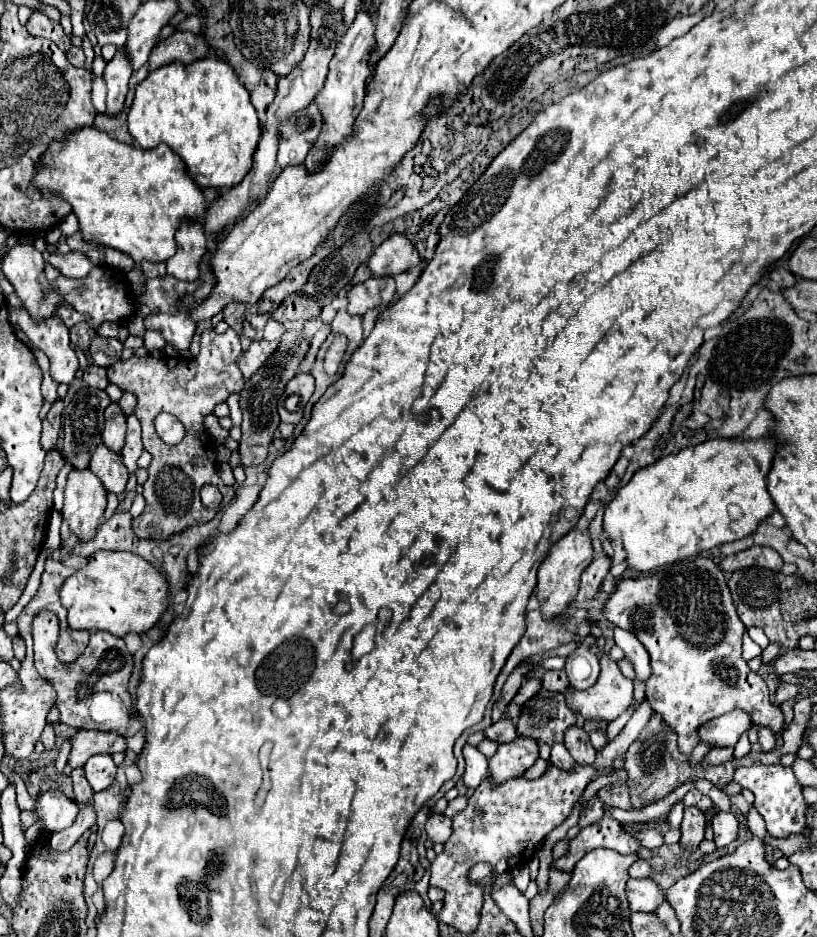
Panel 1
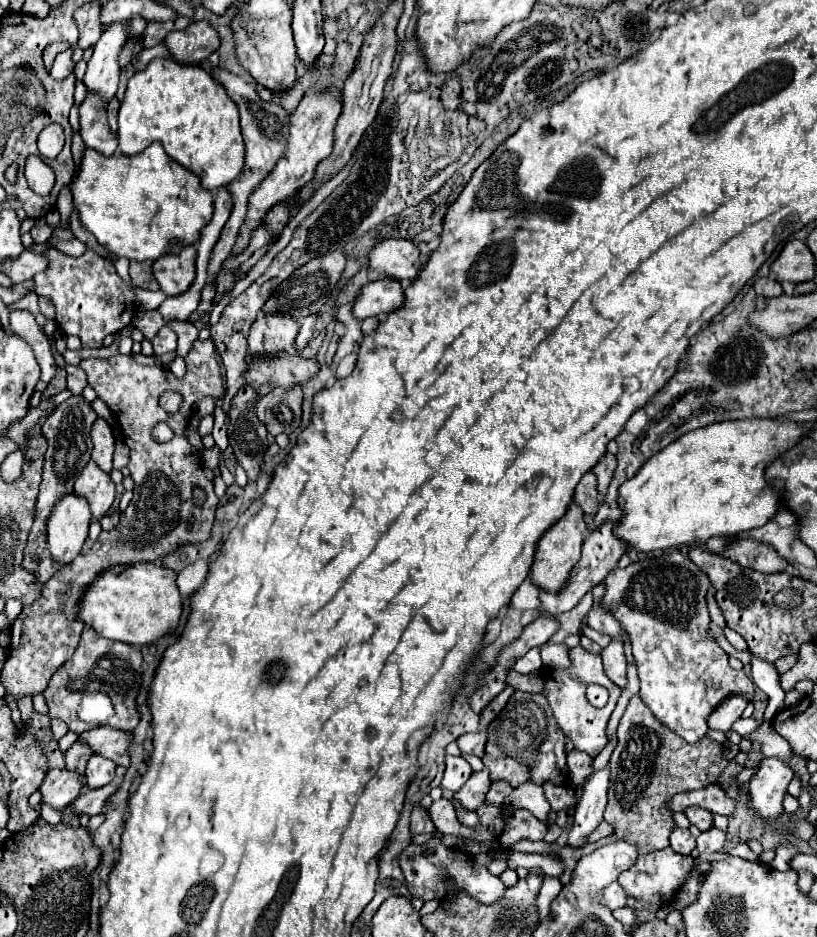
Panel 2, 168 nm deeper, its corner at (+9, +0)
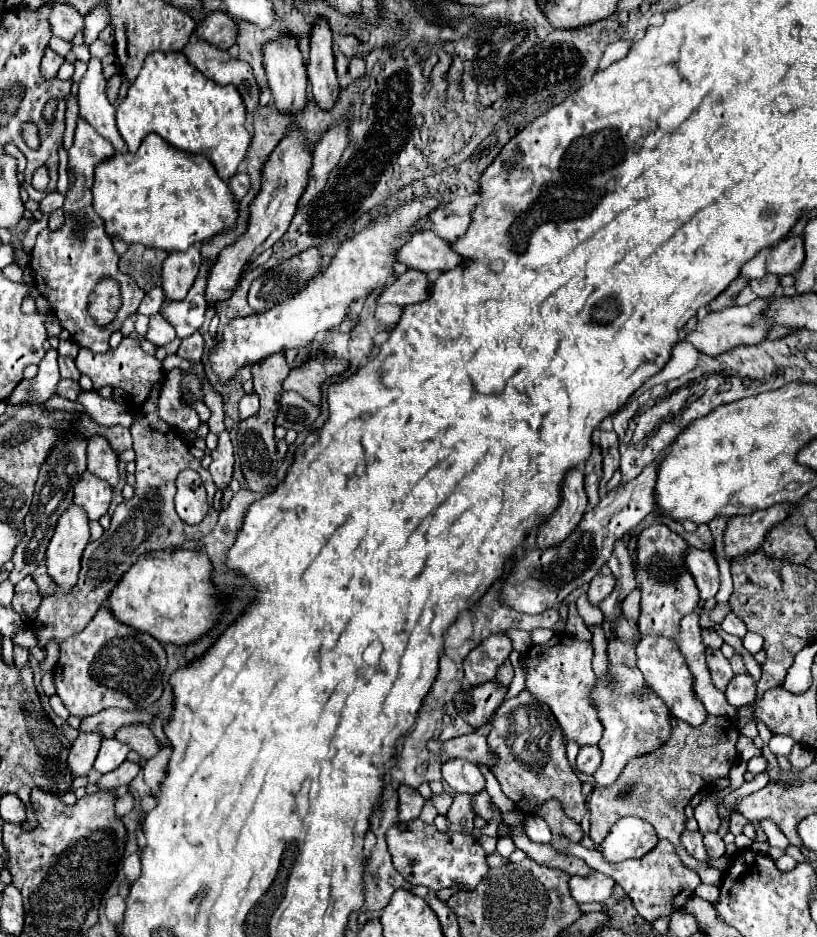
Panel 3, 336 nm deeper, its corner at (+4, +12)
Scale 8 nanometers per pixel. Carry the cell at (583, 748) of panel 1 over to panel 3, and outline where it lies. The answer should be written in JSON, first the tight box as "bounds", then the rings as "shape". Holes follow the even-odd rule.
{"bounds":[576,746,602,774],"shape":[[[582,746],[580,748],[580,754],[576,758],[578,770],[582,770],[586,774],[594,774],[600,764],[602,764],[602,752],[598,746]]]}

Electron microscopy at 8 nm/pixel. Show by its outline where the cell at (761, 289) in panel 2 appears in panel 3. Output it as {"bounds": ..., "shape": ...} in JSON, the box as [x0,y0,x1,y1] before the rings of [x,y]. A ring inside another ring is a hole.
{"bounds":[750,274,780,298],"shape":[[[766,274],[760,280],[750,280],[750,288],[758,298],[772,298],[780,292],[780,280],[778,280],[778,276]]]}

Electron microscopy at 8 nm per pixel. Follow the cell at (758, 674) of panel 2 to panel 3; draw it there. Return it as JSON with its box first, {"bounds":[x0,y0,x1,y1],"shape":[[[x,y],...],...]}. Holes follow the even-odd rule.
{"bounds":[742,632,762,654],"shape":[[[748,632],[744,638],[742,638],[742,646],[750,652],[750,654],[756,654],[762,650],[762,638],[758,634],[752,634]]]}

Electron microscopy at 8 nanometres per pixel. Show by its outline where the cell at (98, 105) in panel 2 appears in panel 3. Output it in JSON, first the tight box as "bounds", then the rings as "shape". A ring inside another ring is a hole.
{"bounds":[30,120,144,354],"shape":[[[78,120],[76,138],[74,138],[72,148],[68,150],[68,172],[74,174],[74,182],[68,184],[66,200],[62,206],[64,224],[58,230],[44,228],[38,234],[36,246],[30,256],[30,268],[34,270],[36,288],[48,300],[48,304],[54,310],[56,318],[60,320],[62,328],[66,328],[70,332],[70,338],[74,344],[78,344],[80,348],[88,348],[96,354],[104,354],[110,350],[110,346],[108,346],[110,334],[118,332],[122,322],[128,316],[138,312],[140,300],[144,298],[144,290],[138,288],[138,284],[130,276],[126,276],[118,270],[118,254],[104,230],[104,220],[94,212],[94,206],[92,206],[94,168],[112,156],[114,156],[114,148],[108,146],[100,134],[92,132],[92,128],[88,128],[88,124],[84,124],[84,120]],[[104,276],[110,276],[120,284],[122,308],[118,312],[118,318],[108,328],[96,328],[96,324],[92,324],[92,320],[88,320],[86,304],[88,304],[90,292],[96,288],[98,280]]]}

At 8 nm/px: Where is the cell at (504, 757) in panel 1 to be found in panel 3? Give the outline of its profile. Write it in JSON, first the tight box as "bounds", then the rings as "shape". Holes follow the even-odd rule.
{"bounds":[448,794,474,834],"shape":[[[456,794],[448,814],[448,830],[450,832],[462,832],[462,834],[470,834],[472,832],[472,822],[474,822],[474,812],[472,812],[472,796],[460,796]]]}

